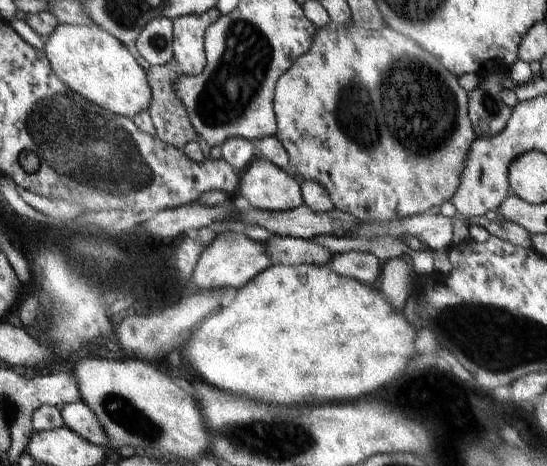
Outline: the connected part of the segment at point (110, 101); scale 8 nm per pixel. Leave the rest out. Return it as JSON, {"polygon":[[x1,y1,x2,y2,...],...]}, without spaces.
{"polygon":[[58,24,45,39,43,50,58,78,69,89,95,105,131,119,146,111,152,102,146,71,114,35,102,27]]}

